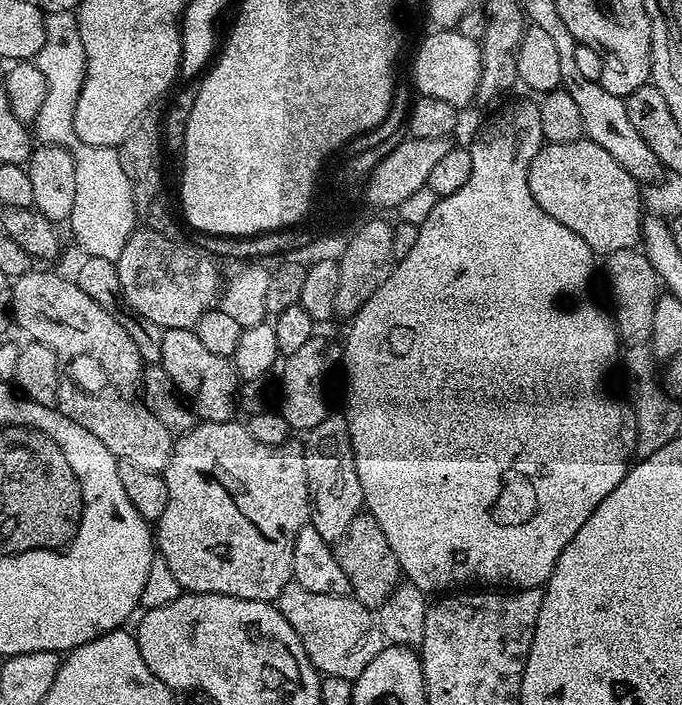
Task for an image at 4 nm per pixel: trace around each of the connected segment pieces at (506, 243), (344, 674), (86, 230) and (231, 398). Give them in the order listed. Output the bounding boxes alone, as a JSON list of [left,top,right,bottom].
[[344,100,636,594],[274,582,386,682],[34,12,138,261],[159,328,238,424]]

